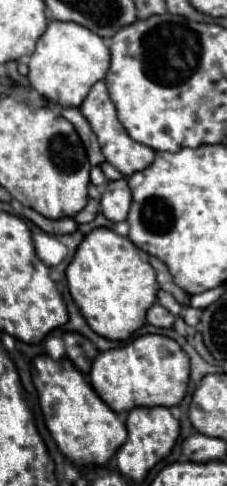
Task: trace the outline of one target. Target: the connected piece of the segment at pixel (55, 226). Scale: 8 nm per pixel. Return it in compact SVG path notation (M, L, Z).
M26 209L24 215L34 225L38 225L42 231L46 231L50 235L68 235L68 233L74 233L78 229L78 225L74 223L74 219L70 219L70 217L68 219L56 219L56 221L52 221L52 219L46 219L46 217L42 217L40 213L36 213L32 209Z

